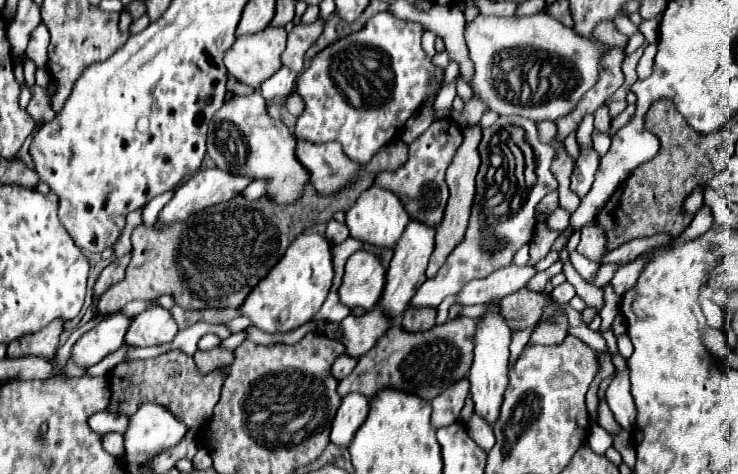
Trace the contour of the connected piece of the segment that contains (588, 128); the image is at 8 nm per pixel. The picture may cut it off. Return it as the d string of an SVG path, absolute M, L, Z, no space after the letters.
M593 112L589 114L589 116L585 116L583 120L581 120L581 124L579 124L579 128L577 128L577 138L579 138L579 142L587 148L589 144L593 144L591 142L591 132L593 132Z

